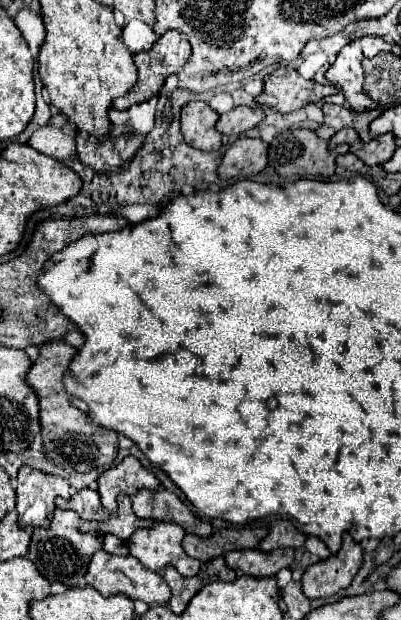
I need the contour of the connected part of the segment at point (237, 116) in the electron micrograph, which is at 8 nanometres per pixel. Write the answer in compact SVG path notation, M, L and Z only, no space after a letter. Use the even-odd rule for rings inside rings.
M237 106L227 114L221 114L217 122L217 130L227 136L241 136L247 130L255 128L261 120L265 118L261 108L247 108L247 106Z

